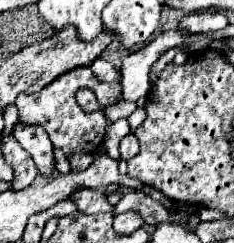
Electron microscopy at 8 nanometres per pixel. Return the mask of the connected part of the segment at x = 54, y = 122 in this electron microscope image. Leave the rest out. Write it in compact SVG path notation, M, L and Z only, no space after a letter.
M78 66L78 68L68 70L66 74L58 76L52 84L48 84L40 92L18 96L18 100L16 100L18 116L20 116L20 120L24 124L40 124L40 126L44 126L46 132L48 132L48 136L50 136L50 140L52 140L54 148L62 148L66 154L70 154L70 152L88 152L88 154L94 154L94 152L98 152L102 148L108 120L106 120L106 116L102 112L86 114L78 106L76 92L80 88L92 90L102 106L112 104L114 100L118 100L122 96L122 86L118 82L110 82L110 84L108 82L100 82L88 66Z

